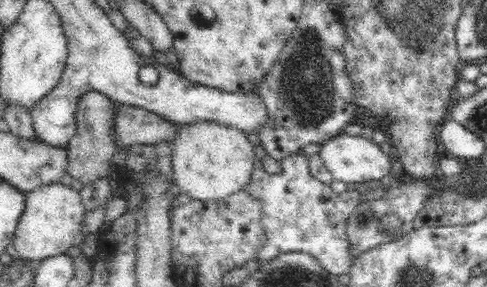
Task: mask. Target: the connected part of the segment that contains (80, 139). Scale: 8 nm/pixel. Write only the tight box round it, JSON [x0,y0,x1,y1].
[65,92,117,187]

